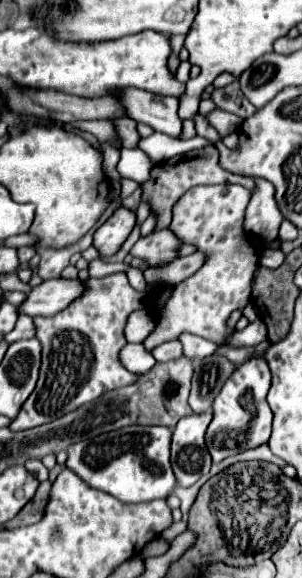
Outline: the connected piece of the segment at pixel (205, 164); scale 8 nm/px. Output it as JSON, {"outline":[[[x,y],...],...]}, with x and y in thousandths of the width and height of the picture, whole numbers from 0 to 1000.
{"outline":[[[695,251],[695,254],[675,254],[675,258],[642,261],[636,268],[609,268],[596,275],[589,272],[570,272],[556,279],[523,282],[503,292],[503,310],[470,320],[470,327],[477,327],[477,341],[470,344],[490,344],[497,355],[503,355],[503,365],[523,372],[517,396],[543,396],[543,393],[556,393],[556,386],[570,379],[570,358],[583,355],[583,348],[623,327],[636,327],[649,320],[728,320],[728,317],[775,317],[775,320],[801,320],[801,324],[815,324],[828,330],[848,330],[848,317],[834,310],[821,310],[821,306],[781,306],[781,303],[728,292],[715,254]]]}

